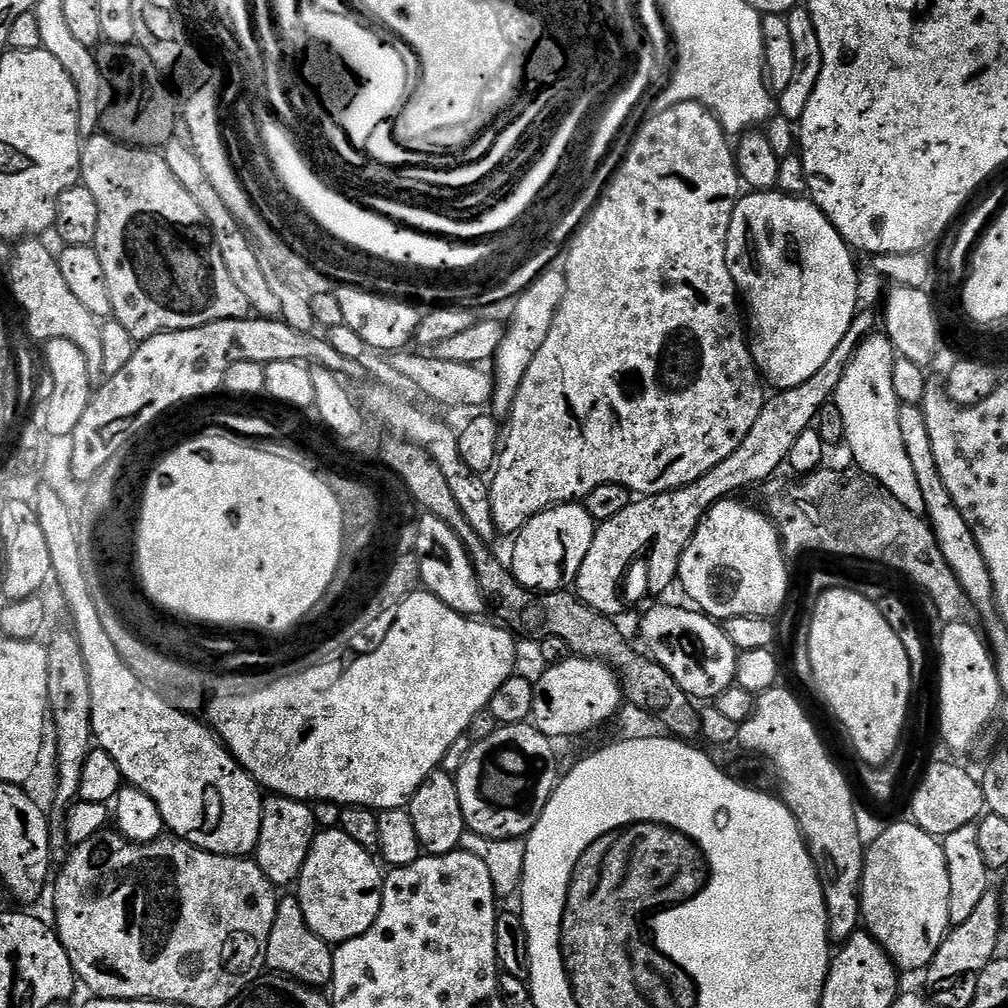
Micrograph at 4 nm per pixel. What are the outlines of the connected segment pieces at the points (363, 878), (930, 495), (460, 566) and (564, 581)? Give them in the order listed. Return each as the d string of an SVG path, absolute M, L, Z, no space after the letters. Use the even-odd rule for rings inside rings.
M340 827L317 831L306 866L302 866L302 874L294 885L294 895L300 901L302 914L306 914L306 922L310 922L310 930L318 938L339 946L374 926L382 902L380 892L384 889L379 867L377 857L358 846Z
M901 404L898 414L898 427L902 433L902 442L906 442L906 455L910 458L910 467L918 474L918 486L922 489L922 502L927 523L932 525L938 546L942 550L942 558L950 562L958 582L962 582L962 590L977 606L993 599L992 579L986 566L986 558L982 558L982 550L958 506L954 506L954 498L950 498L950 490L942 482L942 474L938 474L938 461L934 459L934 446L930 442L930 430L926 426L924 409L920 404Z
M427 514L421 517L418 520L418 546L414 553L420 559L421 585L442 602L446 602L450 610L469 618L483 617L486 612L484 595L478 586L472 559L468 557L464 543L450 526L446 526L446 522L442 522L442 518Z
M580 502L558 504L554 508L546 508L530 522L521 532L515 533L516 545L512 548L510 567L523 588L537 592L558 592L575 585L576 575L582 566L582 558L586 558L586 550L590 550L590 542L594 538L598 524L588 513L585 505Z

